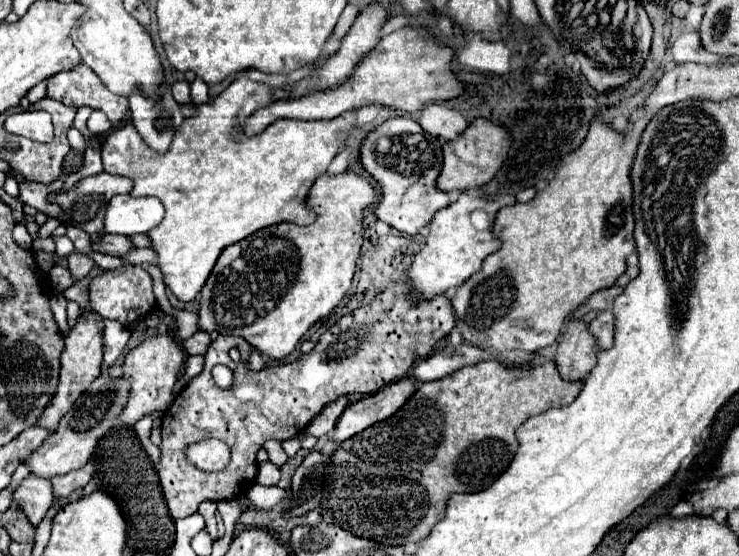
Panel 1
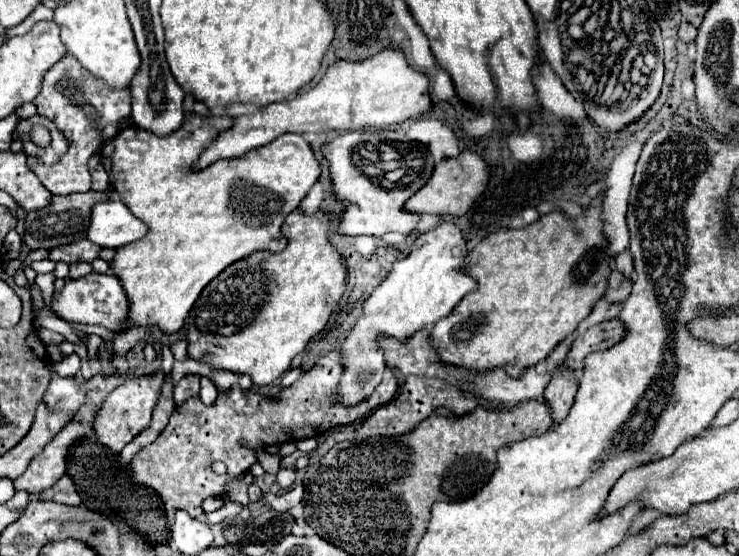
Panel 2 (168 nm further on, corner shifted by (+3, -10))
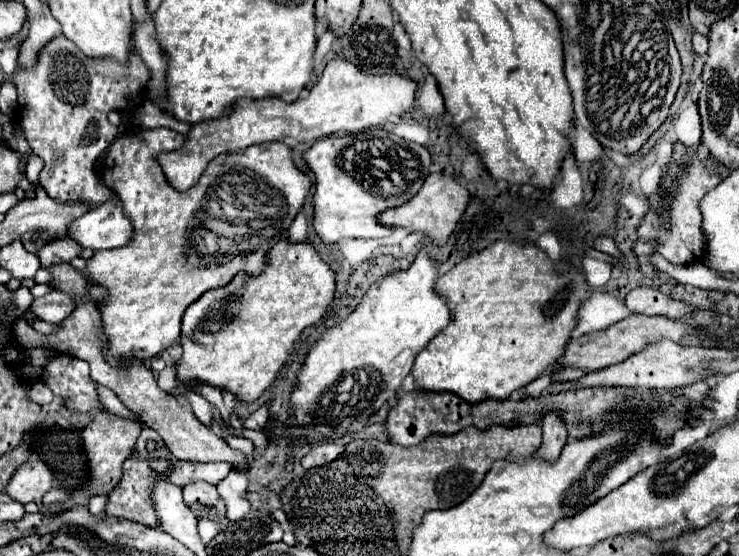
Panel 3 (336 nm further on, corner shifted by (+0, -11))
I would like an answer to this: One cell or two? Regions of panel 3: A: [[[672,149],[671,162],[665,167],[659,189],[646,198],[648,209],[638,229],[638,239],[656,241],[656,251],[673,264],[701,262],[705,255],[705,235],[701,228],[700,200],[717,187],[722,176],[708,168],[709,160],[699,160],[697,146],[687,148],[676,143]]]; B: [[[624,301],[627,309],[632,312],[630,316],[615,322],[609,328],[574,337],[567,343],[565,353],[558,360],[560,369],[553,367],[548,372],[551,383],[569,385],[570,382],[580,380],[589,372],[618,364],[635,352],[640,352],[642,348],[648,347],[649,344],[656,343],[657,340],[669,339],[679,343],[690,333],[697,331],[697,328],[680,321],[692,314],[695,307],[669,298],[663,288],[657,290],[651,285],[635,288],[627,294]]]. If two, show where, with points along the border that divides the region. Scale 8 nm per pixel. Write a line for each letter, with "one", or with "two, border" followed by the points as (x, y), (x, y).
A: one
B: two, border (632, 313), (668, 316), (679, 320)

